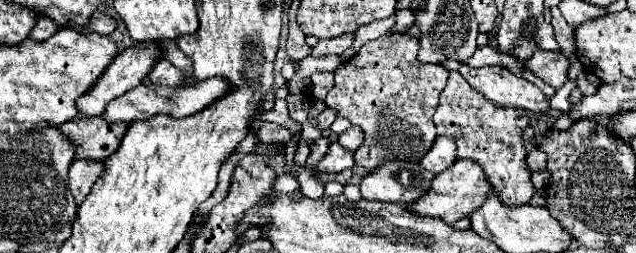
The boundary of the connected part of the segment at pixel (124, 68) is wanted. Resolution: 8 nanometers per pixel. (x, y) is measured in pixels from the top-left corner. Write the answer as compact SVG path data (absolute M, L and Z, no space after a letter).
M144 42L144 44L130 46L130 48L126 48L124 52L120 52L120 54L114 58L114 62L104 70L104 74L96 80L96 84L92 86L92 90L88 90L86 94L82 94L82 96L78 98L76 108L78 108L78 114L80 114L80 116L88 116L88 118L90 118L90 116L102 114L104 108L106 108L106 104L108 104L110 100L114 100L114 98L122 96L124 92L136 88L136 86L150 74L150 66L154 66L154 62L156 62L158 58L162 58L162 54L160 54L160 50L156 48L154 42Z

